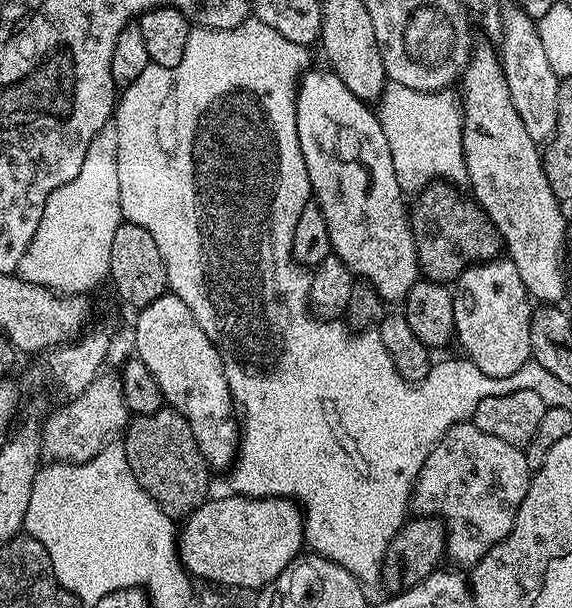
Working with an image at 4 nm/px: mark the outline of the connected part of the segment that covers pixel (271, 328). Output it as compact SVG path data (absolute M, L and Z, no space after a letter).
M248 18L240 26L236 26L232 30L220 30L219 28L200 28L197 26L191 27L188 34L188 46L184 50L184 58L180 58L180 66L172 66L165 68L164 66L156 66L150 64L144 70L144 74L140 74L140 78L136 78L136 82L125 85L121 89L120 95L116 100L116 107L112 117L112 126L104 127L100 130L100 134L96 134L96 138L92 138L92 142L88 146L88 154L84 154L84 163L80 166L80 170L76 174L76 178L72 178L72 182L64 182L64 186L60 186L60 190L52 190L52 194L48 198L48 202L44 202L44 214L40 214L40 226L36 226L36 234L32 238L32 242L28 242L28 250L24 250L24 258L20 258L18 263L17 275L21 276L23 280L27 280L32 284L43 284L44 287L63 294L90 294L90 291L97 286L101 280L105 281L110 275L110 259L112 258L112 238L116 238L116 230L125 223L135 224L136 226L144 226L144 230L148 230L148 234L152 234L152 238L156 238L156 246L160 249L160 258L164 258L164 266L166 267L166 282L169 291L173 295L180 298L180 302L184 302L184 306L188 306L188 310L192 310L192 314L196 318L196 322L200 322L200 326L204 330L204 334L208 336L211 342L216 346L216 350L222 356L222 364L224 366L224 374L228 378L228 386L230 393L234 399L237 411L240 413L240 443L238 445L238 454L232 465L232 473L236 480L233 491L240 496L255 496L263 498L266 496L280 496L289 498L297 502L304 517L306 525L306 534L304 537L305 543L308 545L311 553L328 558L332 562L336 562L340 566L344 566L350 572L355 574L362 574L362 580L367 589L379 587L383 583L382 565L385 562L386 551L392 542L392 538L396 538L396 534L406 523L408 513L412 508L412 497L414 495L414 483L420 474L420 470L424 466L424 462L428 458L428 454L432 454L432 450L440 442L440 438L444 438L444 434L448 434L448 430L457 424L467 423L474 415L474 406L479 404L483 396L491 395L492 381L488 374L484 374L484 370L480 370L480 366L476 366L471 360L459 358L459 360L442 360L431 367L430 372L417 382L411 382L404 379L403 376L394 369L394 363L388 358L384 358L384 349L382 343L378 340L378 333L374 330L354 330L358 332L346 332L346 328L342 325L341 319L327 320L320 322L318 317L314 315L310 307L310 278L311 273L302 265L294 260L292 254L292 234L296 234L296 222L300 222L300 210L304 210L306 204L311 203L312 193L310 191L310 179L308 178L308 170L304 166L304 154L300 152L300 142L298 141L298 119L296 118L296 106L298 105L298 81L302 79L304 73L311 67L310 64L311 49L305 44L297 44L296 42L288 42L288 38L284 38L284 34L280 34L276 30L272 30L272 26L268 26L259 20Z

